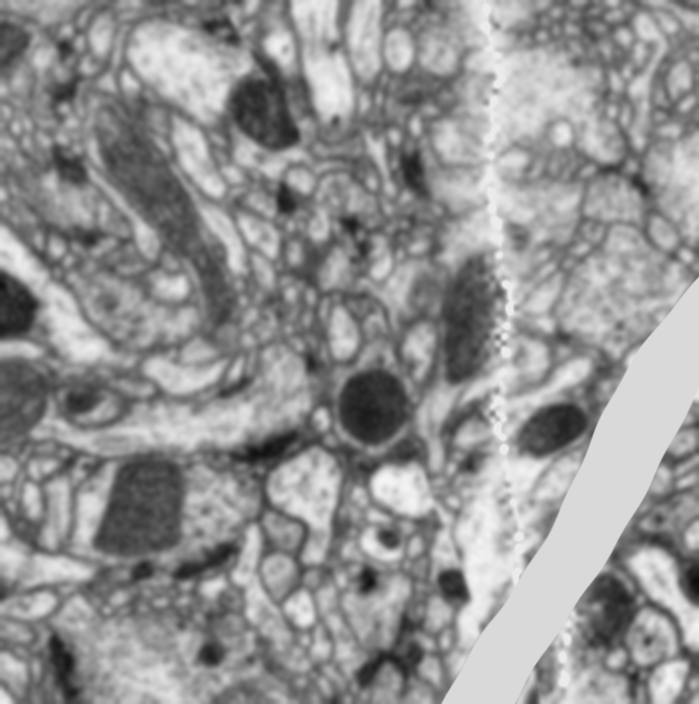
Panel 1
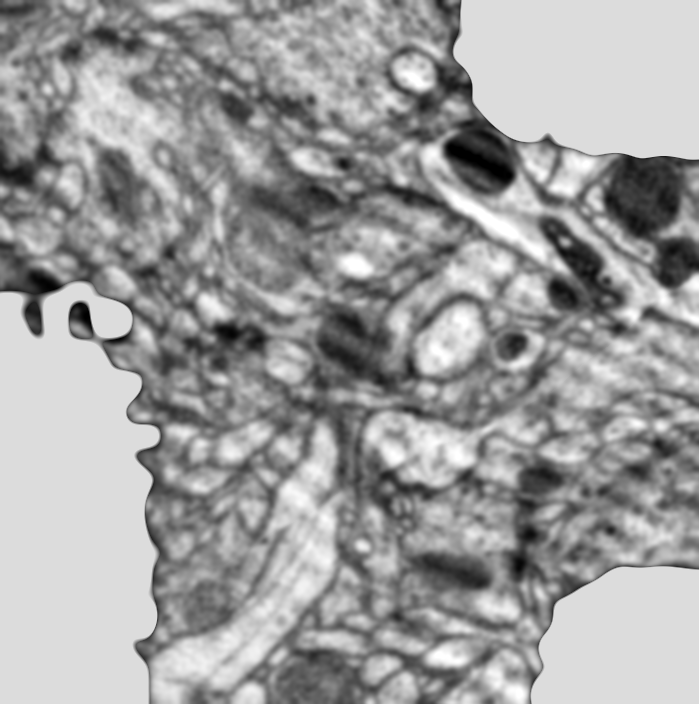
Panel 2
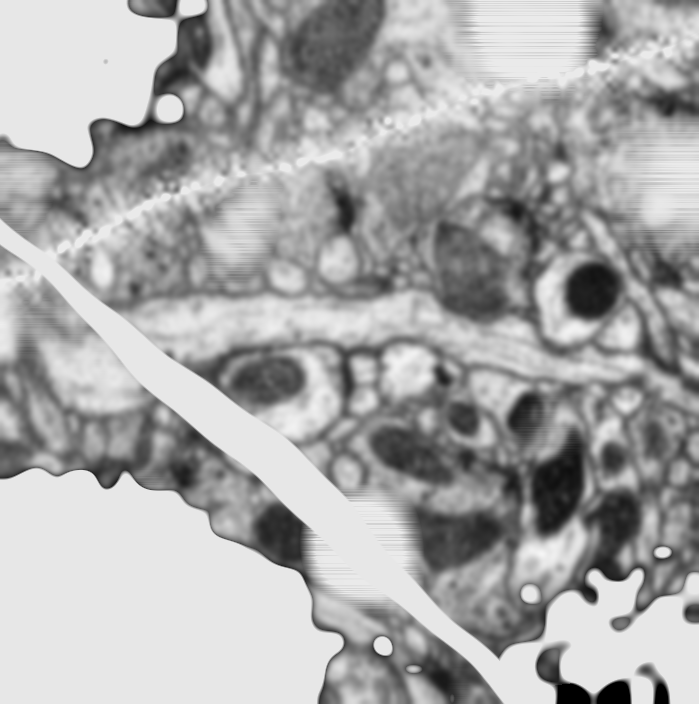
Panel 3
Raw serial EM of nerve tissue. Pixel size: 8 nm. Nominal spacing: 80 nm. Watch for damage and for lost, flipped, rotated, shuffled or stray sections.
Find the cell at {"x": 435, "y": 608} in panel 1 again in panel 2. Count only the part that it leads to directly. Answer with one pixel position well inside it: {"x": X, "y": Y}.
{"x": 649, "y": 353}

